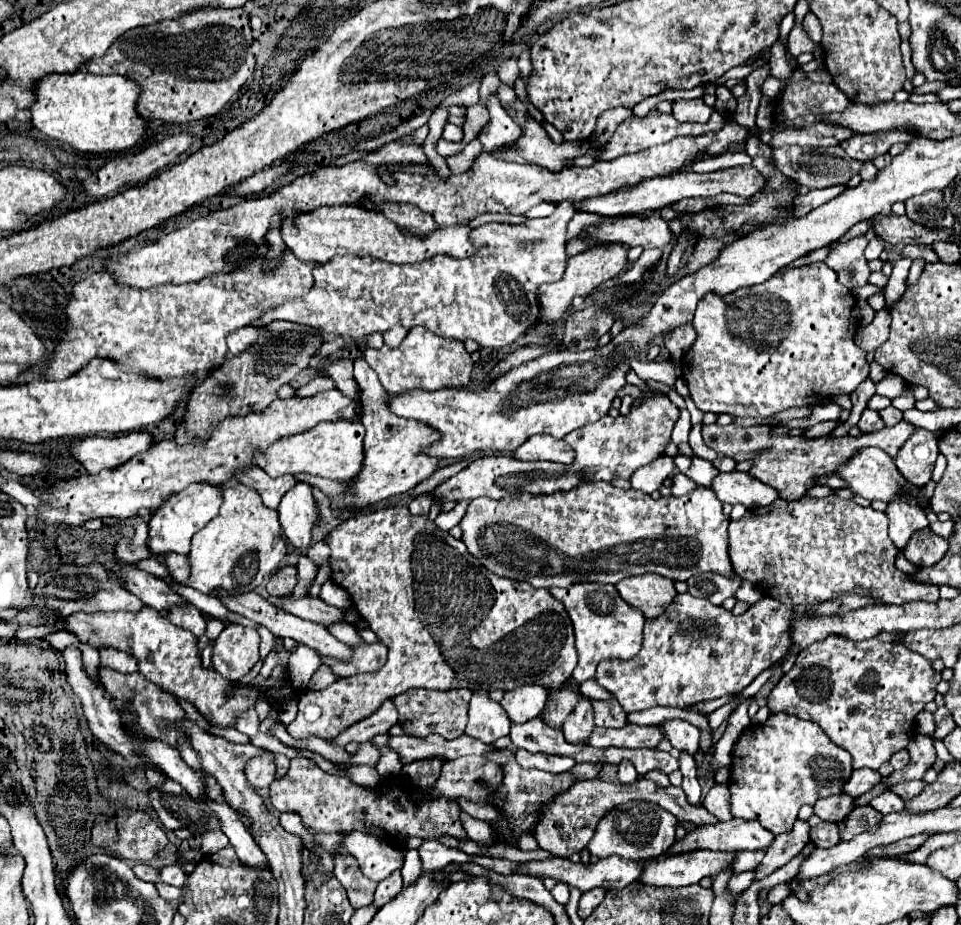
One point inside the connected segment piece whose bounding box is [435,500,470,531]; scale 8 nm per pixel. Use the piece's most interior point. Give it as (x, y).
(445, 521)

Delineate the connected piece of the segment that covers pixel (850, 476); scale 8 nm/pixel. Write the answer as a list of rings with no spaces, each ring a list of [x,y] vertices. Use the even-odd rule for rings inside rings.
[[[863,447],[863,449],[859,449],[859,453],[853,453],[843,465],[839,465],[837,475],[849,485],[849,489],[855,495],[861,495],[861,497],[865,497],[869,501],[873,501],[873,499],[889,501],[901,489],[907,489],[907,493],[913,495],[915,499],[919,497],[919,489],[915,485],[911,485],[909,481],[905,481],[903,475],[899,473],[899,469],[895,467],[895,461],[877,447]]]

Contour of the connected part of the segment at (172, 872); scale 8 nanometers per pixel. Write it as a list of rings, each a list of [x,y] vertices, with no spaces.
[[[175,863],[175,865],[163,865],[161,869],[159,869],[159,881],[163,881],[163,883],[169,883],[169,885],[175,885],[175,887],[183,887],[183,883],[185,883],[185,873],[183,873],[183,869]]]

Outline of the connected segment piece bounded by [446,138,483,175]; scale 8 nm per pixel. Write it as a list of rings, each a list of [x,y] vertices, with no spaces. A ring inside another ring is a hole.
[[[477,138],[473,139],[464,147],[461,153],[446,159],[451,173],[458,175],[470,169],[475,157],[482,152],[483,146],[480,141]]]

